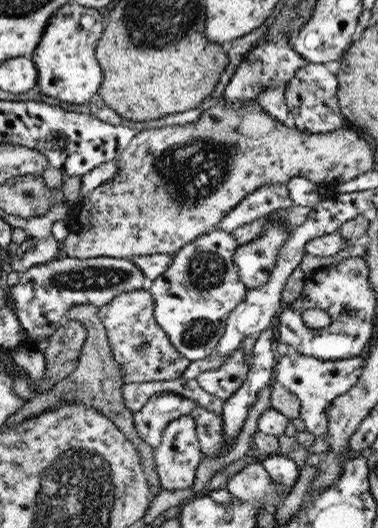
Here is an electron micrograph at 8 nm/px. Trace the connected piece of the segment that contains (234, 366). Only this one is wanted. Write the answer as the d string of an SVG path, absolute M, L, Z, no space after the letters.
M240 348L228 355L220 368L200 373L197 381L208 394L225 401L240 388L248 371L250 364L243 348Z

